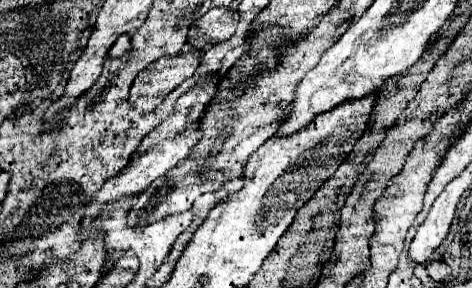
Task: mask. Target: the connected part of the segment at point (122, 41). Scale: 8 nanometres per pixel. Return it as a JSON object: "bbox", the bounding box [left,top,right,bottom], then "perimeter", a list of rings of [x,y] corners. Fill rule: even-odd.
{"bbox":[110,35,130,57],"perimeter":[[[120,35],[118,41],[116,41],[116,43],[112,45],[112,49],[110,49],[110,57],[124,55],[128,49],[130,49],[130,37],[128,37],[128,35]]]}

